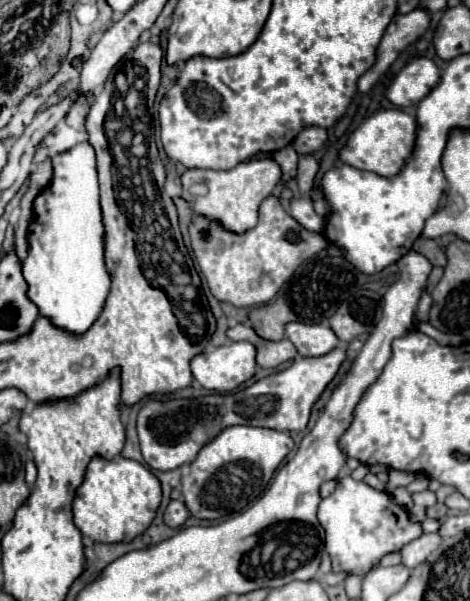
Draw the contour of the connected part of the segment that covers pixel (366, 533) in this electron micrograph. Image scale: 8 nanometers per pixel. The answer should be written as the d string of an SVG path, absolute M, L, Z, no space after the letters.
M344 474L332 496L324 498L318 508L318 520L326 532L326 546L332 560L332 572L346 572L364 578L386 554L400 552L406 544L422 536L422 524L408 518L408 510L398 506L390 494L356 482Z

